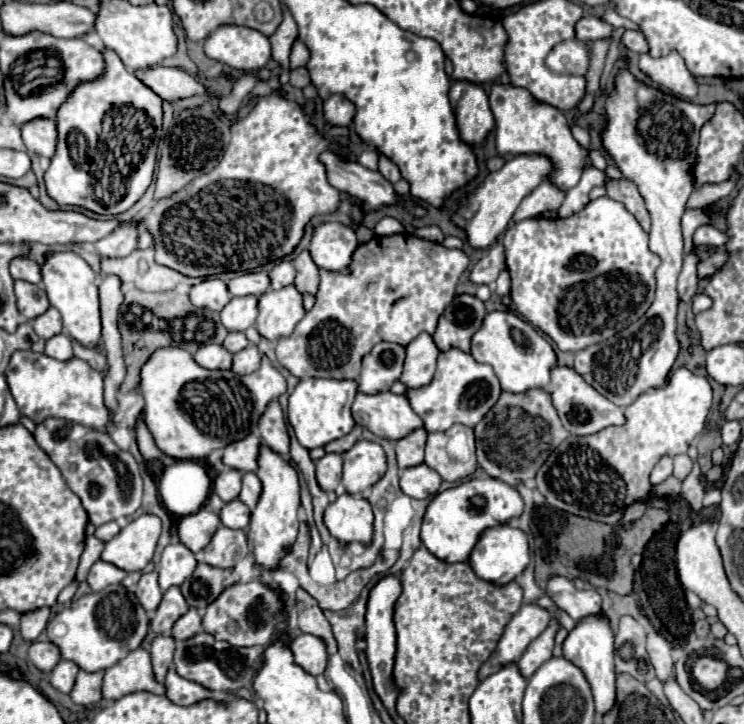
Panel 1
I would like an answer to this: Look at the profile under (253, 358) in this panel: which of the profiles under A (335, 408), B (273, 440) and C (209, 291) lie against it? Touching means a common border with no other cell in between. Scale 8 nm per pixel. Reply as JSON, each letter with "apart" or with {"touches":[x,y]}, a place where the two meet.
{"A":"apart","B":"apart","C":"apart"}

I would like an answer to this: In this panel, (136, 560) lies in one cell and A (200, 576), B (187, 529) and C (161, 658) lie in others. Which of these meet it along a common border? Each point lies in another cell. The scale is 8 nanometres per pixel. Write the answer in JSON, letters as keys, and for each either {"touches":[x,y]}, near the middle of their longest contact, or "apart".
{"A":"apart","B":"apart","C":"apart"}

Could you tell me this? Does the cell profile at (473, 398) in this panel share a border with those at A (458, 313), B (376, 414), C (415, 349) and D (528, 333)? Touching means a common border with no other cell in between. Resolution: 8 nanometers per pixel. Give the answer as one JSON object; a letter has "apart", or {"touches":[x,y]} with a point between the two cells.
{"A":{"touches":[457,349]},"B":{"touches":[413,410]},"C":{"touches":[432,377]},"D":{"touches":[491,367]}}

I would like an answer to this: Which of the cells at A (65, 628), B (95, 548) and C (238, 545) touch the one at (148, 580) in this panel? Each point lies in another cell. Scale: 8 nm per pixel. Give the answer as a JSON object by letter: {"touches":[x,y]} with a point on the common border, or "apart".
{"A":{"touches":[140,603]},"B":"apart","C":"apart"}

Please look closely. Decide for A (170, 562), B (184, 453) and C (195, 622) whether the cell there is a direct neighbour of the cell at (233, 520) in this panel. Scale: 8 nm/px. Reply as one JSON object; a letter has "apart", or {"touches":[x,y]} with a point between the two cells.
{"A":"apart","B":"apart","C":"apart"}

